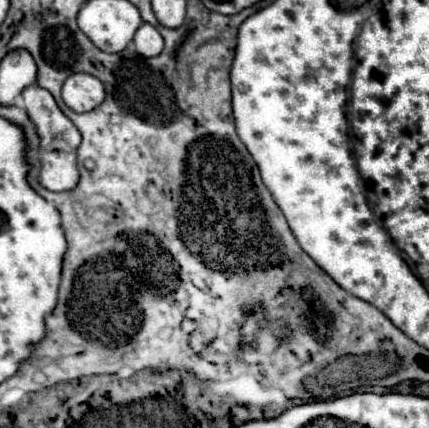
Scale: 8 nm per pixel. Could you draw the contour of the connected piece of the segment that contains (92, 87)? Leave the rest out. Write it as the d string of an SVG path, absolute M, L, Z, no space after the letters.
M72 74L62 86L62 100L74 112L90 112L104 102L104 86L90 74Z

